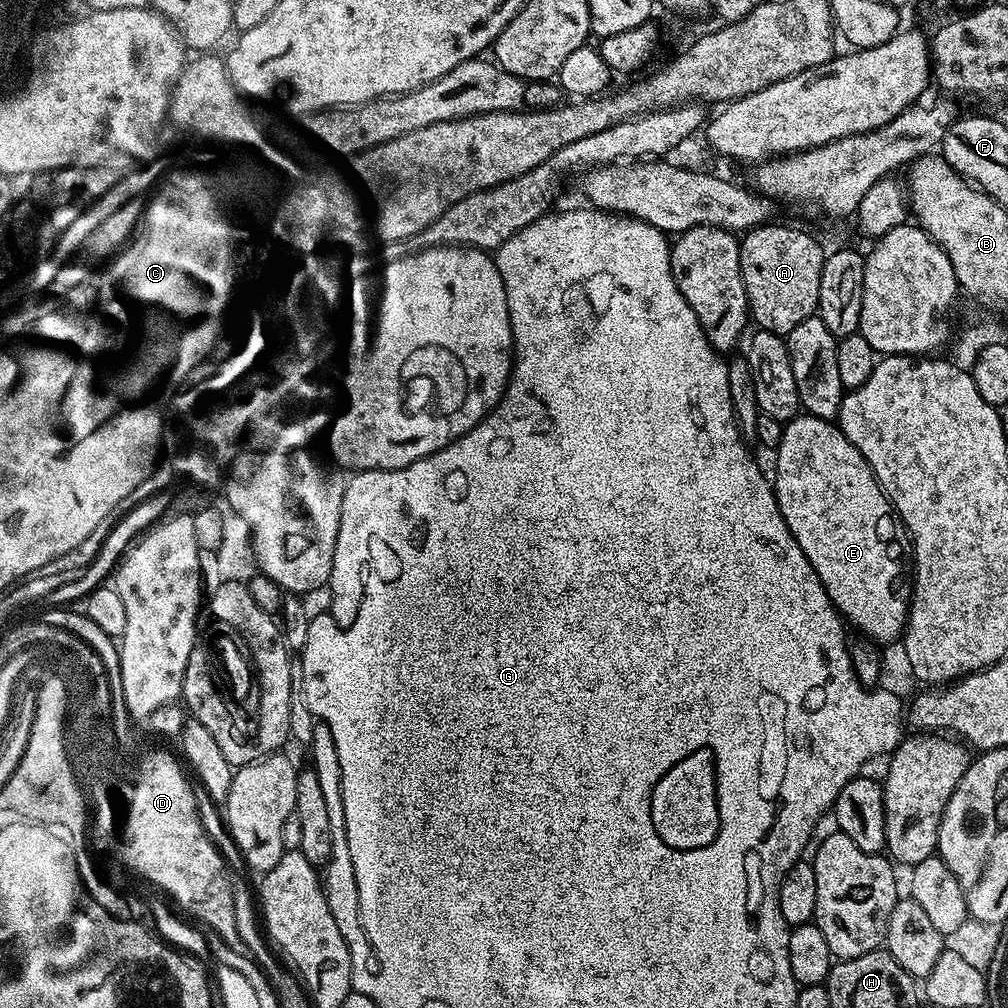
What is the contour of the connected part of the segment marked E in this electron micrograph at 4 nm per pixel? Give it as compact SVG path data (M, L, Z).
M807 414L795 416L784 424L782 442L775 448L774 456L774 491L778 510L802 554L806 554L810 566L814 566L836 611L860 631L861 637L877 645L899 641L908 622L909 601L905 599L906 588L903 588L904 575L910 572L909 561L908 564L904 561L906 529L888 501L888 495L880 488L866 458L862 458L860 451L833 421Z

